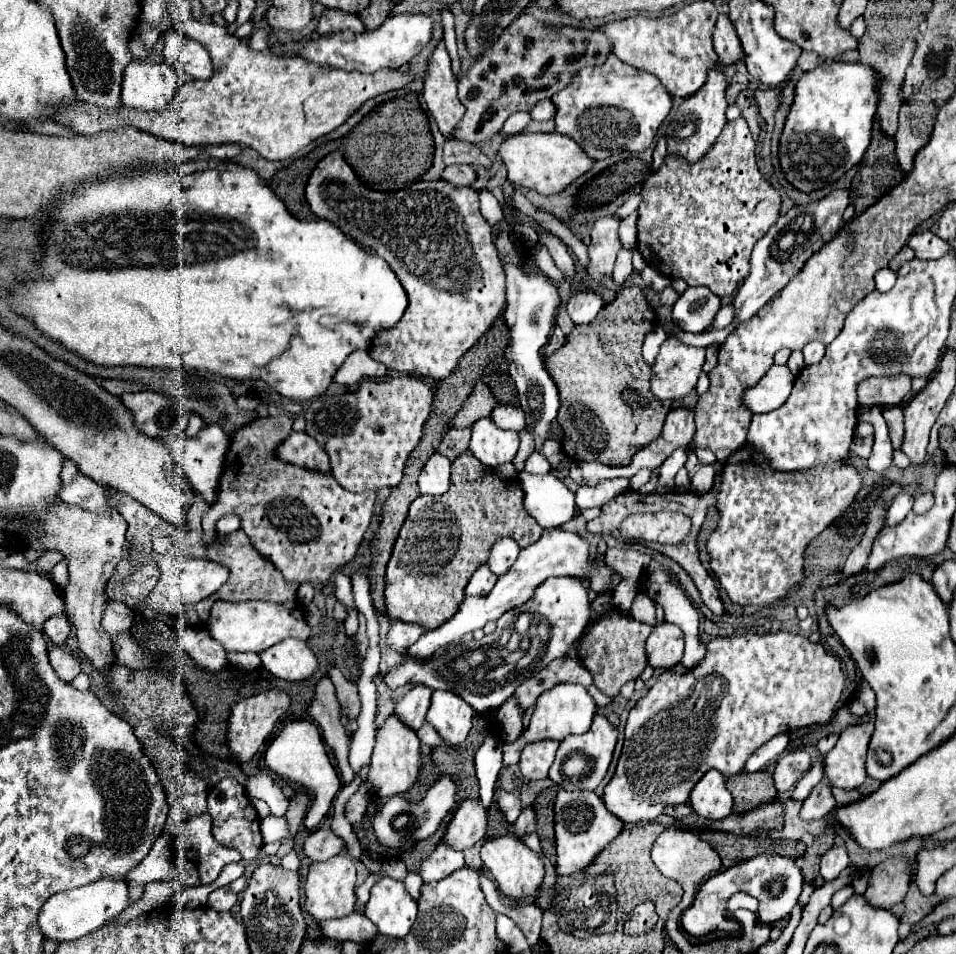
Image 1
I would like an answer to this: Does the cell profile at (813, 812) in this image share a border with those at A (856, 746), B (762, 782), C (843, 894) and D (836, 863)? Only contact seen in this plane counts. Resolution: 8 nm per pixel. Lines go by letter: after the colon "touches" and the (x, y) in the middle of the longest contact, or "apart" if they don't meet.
A: touches (828, 780)
B: apart
C: apart
D: apart

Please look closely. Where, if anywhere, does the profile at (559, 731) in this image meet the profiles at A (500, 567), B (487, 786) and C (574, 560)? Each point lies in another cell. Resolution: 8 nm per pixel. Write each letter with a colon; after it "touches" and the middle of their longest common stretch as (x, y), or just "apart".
A: apart
B: touches (501, 756)
C: apart

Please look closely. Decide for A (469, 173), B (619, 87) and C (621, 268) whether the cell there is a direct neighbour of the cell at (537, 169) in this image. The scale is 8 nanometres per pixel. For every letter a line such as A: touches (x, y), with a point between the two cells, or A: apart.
A: apart
B: touches (576, 142)
C: apart

